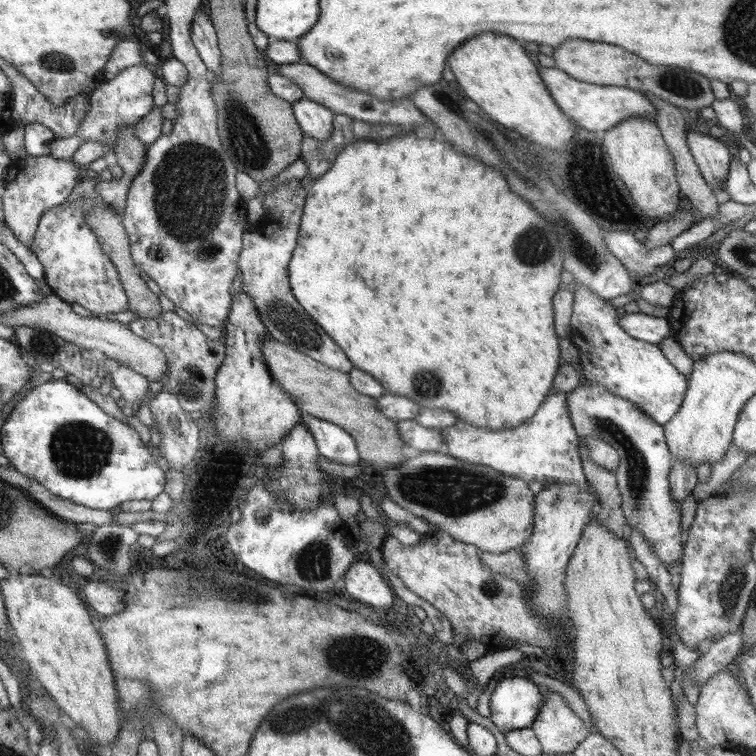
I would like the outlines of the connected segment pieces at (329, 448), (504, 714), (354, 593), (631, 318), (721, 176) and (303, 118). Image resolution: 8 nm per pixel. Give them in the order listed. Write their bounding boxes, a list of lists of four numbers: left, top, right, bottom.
[[300,414,362,466],[490,672,544,732],[344,561,394,606],[620,313,672,346],[686,128,735,196],[294,98,332,140]]

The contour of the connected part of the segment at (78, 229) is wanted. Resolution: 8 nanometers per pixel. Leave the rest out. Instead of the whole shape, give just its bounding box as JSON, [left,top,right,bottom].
[29,197,128,316]

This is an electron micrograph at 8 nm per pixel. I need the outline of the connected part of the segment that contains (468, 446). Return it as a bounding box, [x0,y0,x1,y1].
[440,391,588,488]

